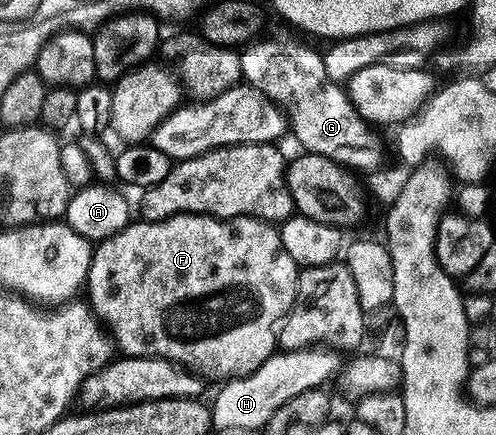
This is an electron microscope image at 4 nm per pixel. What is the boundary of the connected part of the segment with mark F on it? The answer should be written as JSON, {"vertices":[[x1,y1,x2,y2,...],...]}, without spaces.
{"vertices":[[175,214,172,218,166,218,160,222,148,222,146,220,132,221,121,232,117,232,111,238,98,243,94,247,91,256,91,270,87,273,86,289,91,289,89,305,96,318,109,331,114,345,119,346,124,355,132,358,163,358,167,362,173,362,204,379,219,378,218,380,230,380,243,378,251,374,265,360,269,360,277,350,277,335,280,325,297,296,299,284,299,272,301,267,295,262,293,256,286,251,282,243,280,231,270,222,262,218,213,218,210,214]]}

